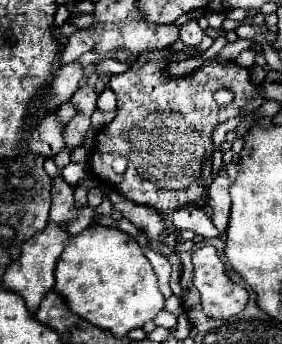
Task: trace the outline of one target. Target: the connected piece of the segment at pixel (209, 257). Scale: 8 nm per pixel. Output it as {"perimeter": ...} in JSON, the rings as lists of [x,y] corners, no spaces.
{"perimeter":[[[200,246],[194,250],[192,266],[194,286],[202,298],[202,310],[210,318],[230,318],[242,312],[248,302],[248,292],[226,276],[214,246]]]}

